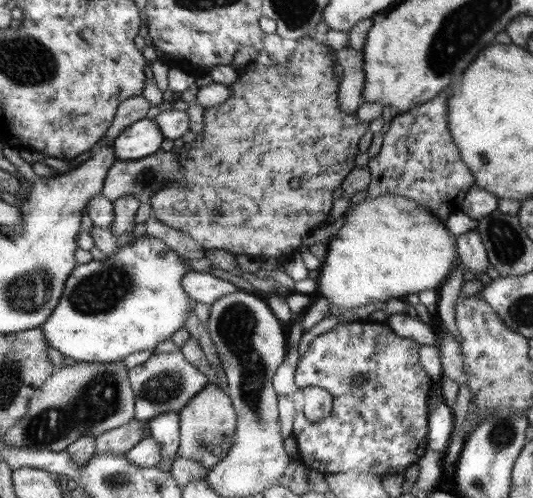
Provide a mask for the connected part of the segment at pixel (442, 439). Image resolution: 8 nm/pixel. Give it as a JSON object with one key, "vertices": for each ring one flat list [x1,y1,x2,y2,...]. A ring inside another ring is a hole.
{"vertices":[[444,401,429,415,429,425,427,425,429,447,438,452,445,451,453,431,453,409]]}

